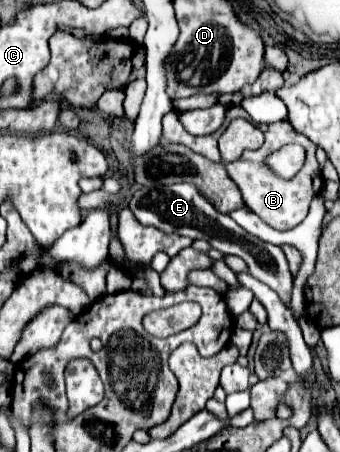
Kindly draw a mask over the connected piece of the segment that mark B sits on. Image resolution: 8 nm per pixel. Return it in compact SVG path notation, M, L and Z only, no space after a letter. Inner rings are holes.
M278 121L278 123L270 123L270 125L258 125L258 129L262 129L262 133L266 137L262 149L246 151L246 159L240 159L240 163L226 165L226 171L228 171L230 179L240 187L244 203L248 205L250 211L254 211L272 229L288 231L288 229L294 229L298 223L304 221L304 217L308 215L310 201L322 191L322 185L324 185L320 165L316 161L316 145L308 137L296 133L294 127L288 121ZM286 143L300 143L306 149L304 165L292 179L280 179L264 163L264 159L270 153L284 147Z

